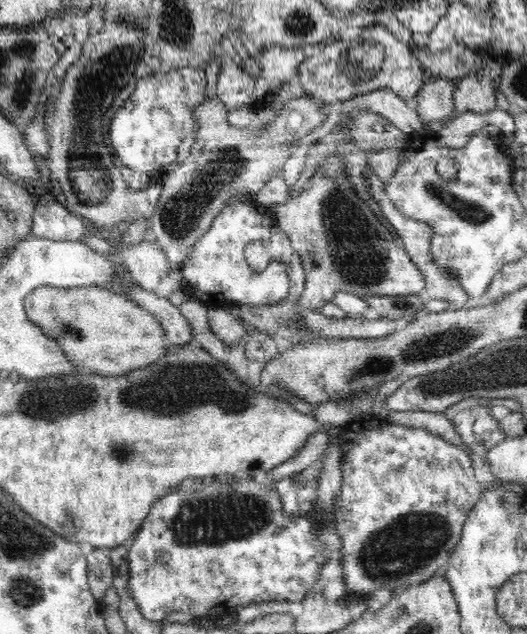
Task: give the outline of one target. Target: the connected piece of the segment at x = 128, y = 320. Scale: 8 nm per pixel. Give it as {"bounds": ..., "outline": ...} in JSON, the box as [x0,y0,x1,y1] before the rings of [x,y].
{"bounds":[24,285,171,376],"outline":[[[43,285],[34,289],[25,299],[24,308],[29,319],[49,338],[55,340],[63,355],[67,356],[71,362],[79,363],[83,366],[89,365],[95,373],[101,376],[119,376],[125,373],[143,369],[167,355],[171,342],[165,337],[165,330],[151,312],[135,304],[133,300],[126,298],[124,294],[117,294],[107,290],[105,287],[49,287]]]}

